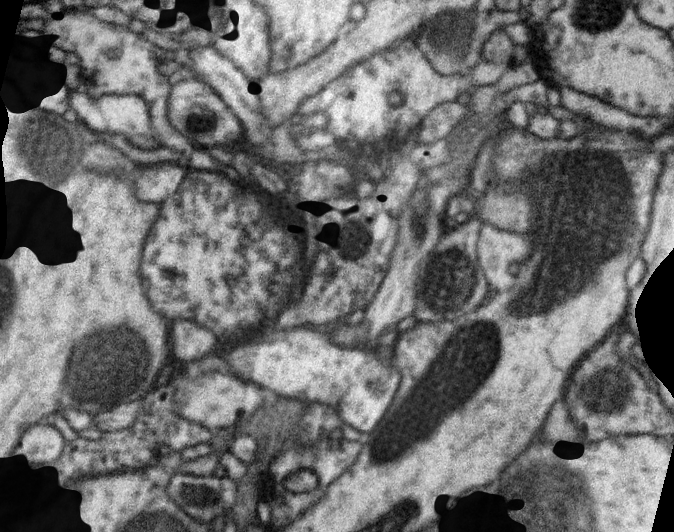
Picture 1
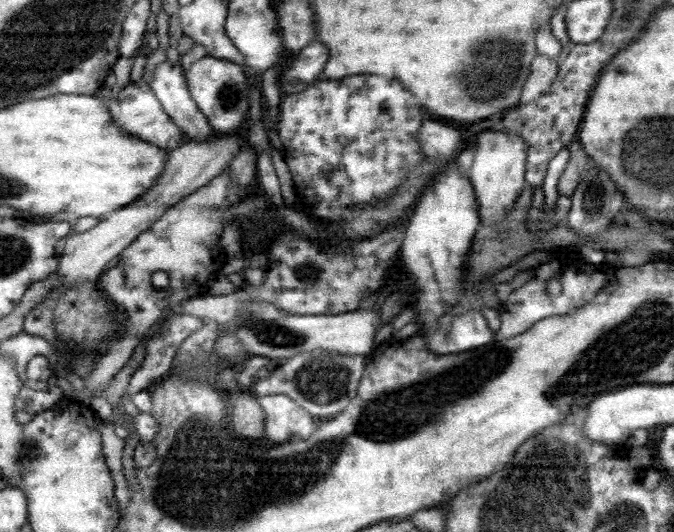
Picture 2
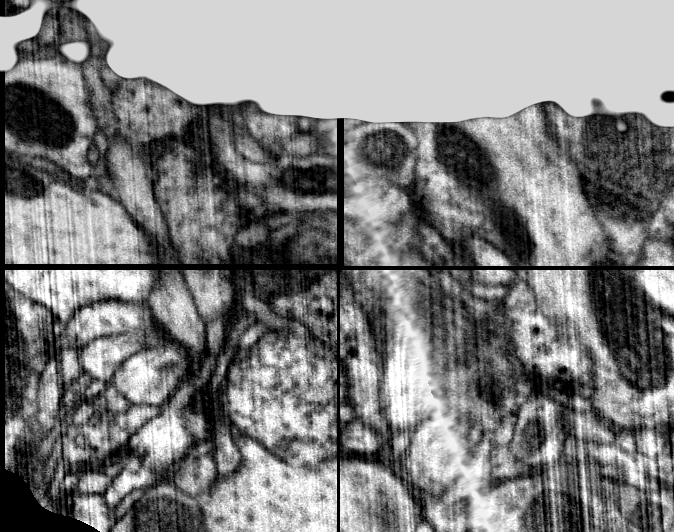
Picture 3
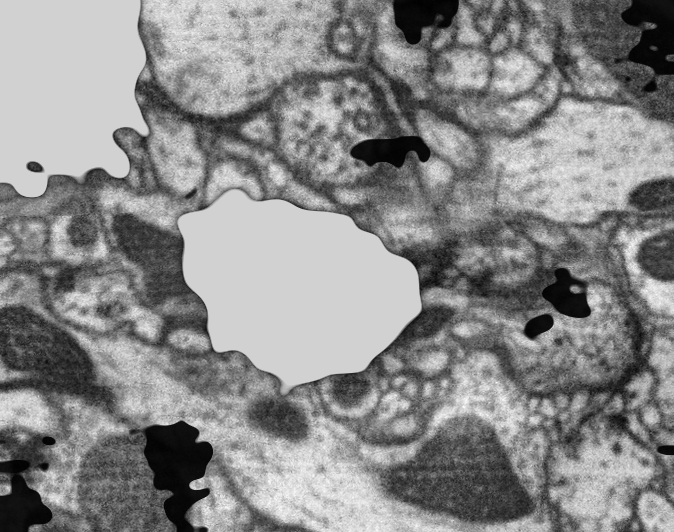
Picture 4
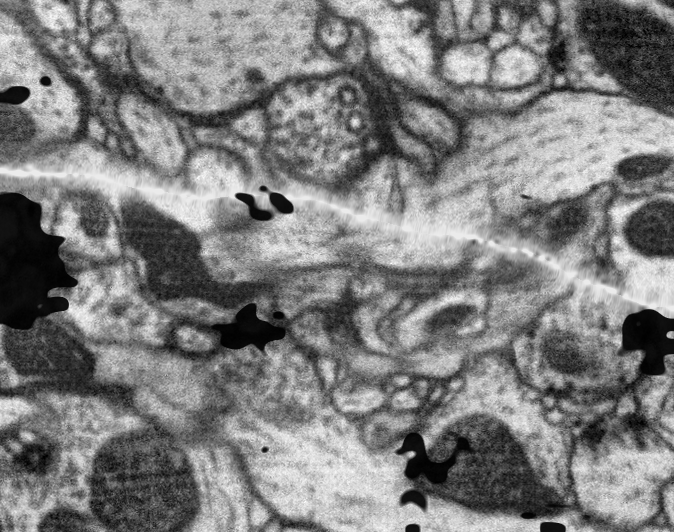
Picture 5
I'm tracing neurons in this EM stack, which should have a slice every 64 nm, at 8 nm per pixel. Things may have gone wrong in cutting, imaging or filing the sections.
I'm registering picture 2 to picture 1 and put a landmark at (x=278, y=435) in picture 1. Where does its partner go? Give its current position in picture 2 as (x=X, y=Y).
(x=514, y=251)

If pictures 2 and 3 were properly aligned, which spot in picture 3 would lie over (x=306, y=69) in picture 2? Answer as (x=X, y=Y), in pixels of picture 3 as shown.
(x=223, y=435)

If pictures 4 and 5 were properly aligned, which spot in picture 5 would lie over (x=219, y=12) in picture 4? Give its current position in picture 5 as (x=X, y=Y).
(x=205, y=14)

